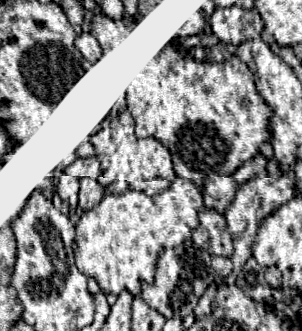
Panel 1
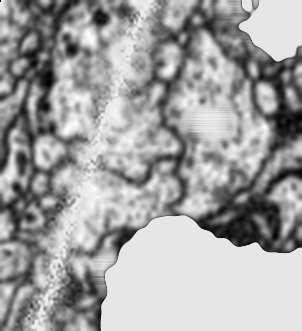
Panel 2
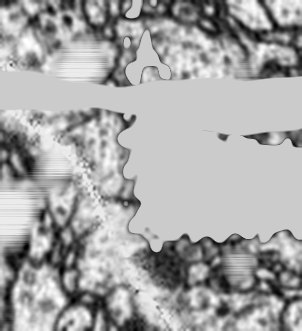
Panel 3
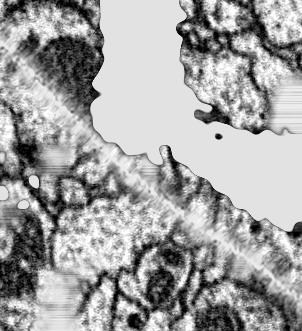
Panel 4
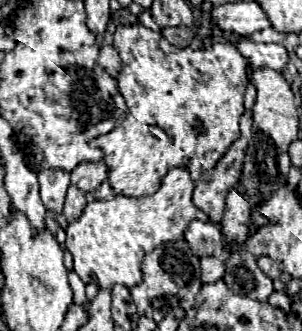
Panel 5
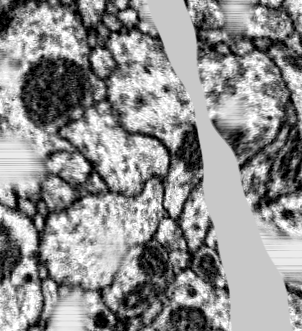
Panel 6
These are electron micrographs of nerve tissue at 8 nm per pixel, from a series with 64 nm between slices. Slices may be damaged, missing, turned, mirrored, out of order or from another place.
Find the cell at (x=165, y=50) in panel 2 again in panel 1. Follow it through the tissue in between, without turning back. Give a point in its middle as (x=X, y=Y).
(x=87, y=45)

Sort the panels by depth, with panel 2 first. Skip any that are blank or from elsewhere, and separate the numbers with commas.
2, 3, 5, 6, 1, 4

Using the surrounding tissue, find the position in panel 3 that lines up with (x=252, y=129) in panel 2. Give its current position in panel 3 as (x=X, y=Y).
(x=221, y=62)

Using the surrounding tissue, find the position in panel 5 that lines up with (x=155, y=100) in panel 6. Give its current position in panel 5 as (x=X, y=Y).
(x=156, y=91)

